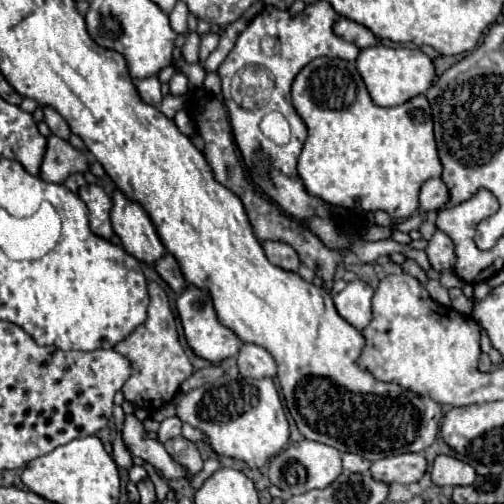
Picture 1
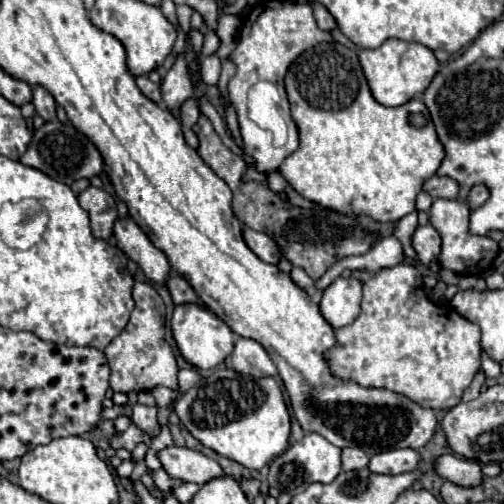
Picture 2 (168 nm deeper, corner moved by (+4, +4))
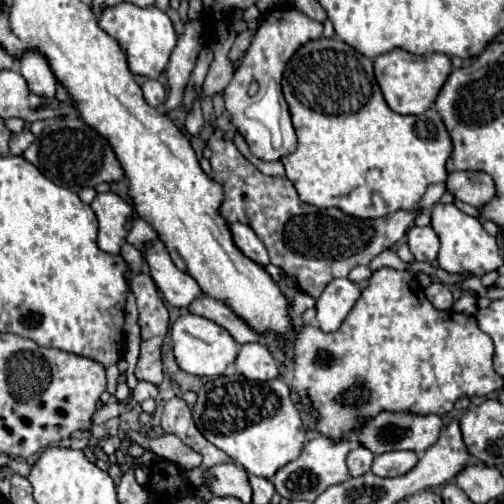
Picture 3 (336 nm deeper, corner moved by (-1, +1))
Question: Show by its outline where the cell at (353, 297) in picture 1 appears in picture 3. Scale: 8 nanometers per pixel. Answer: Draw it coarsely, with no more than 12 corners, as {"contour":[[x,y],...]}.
{"contour":[[349,278],[331,280],[317,298],[317,322],[335,332],[359,298]]}

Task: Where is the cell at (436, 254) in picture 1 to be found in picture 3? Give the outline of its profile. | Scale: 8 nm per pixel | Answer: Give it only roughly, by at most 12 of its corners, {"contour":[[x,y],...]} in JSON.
{"contour":[[413,226],[407,244],[415,260],[437,258],[439,236],[429,226]]}

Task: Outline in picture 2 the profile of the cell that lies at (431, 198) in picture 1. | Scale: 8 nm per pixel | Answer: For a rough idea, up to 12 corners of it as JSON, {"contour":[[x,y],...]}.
{"contour":[[430,177],[422,187],[432,199],[454,199],[458,183],[450,177]]}

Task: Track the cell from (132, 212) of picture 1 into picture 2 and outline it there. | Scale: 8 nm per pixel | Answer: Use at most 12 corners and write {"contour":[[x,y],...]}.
{"contour":[[118,217],[118,247],[144,275],[164,283],[170,273],[166,255],[154,247],[132,217]]}

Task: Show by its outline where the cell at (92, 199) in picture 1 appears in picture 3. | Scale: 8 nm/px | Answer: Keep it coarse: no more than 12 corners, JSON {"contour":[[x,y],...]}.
{"contour":[[113,192],[97,194],[97,246],[119,254],[133,206]]}

